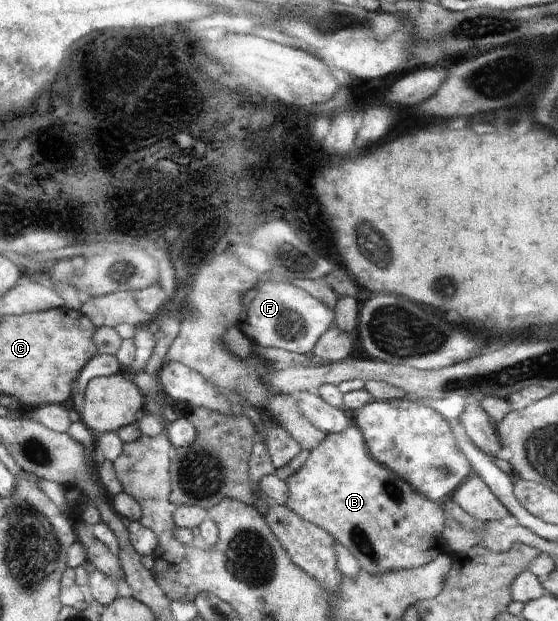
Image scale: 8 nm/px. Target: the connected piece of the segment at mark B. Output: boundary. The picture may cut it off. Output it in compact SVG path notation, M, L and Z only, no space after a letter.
M354 423L344 432L327 434L316 448L310 450L309 457L288 477L286 484L287 501L278 503L330 533L335 541L343 544L356 557L361 570L367 573L380 574L389 570L418 568L439 554L448 552L441 536L446 519L441 505L427 499L394 471L375 461L368 452L360 429Z

